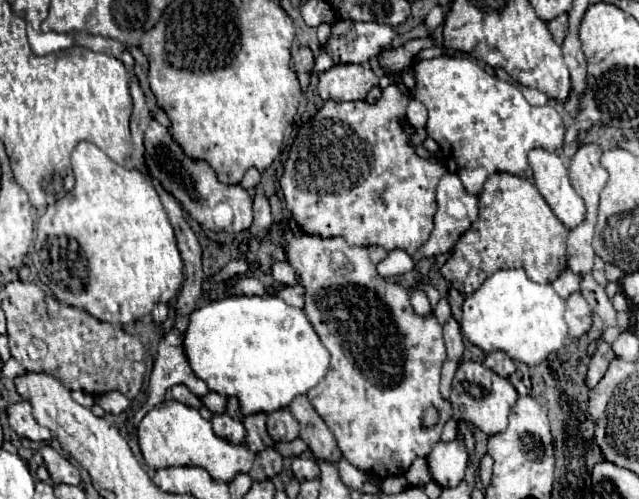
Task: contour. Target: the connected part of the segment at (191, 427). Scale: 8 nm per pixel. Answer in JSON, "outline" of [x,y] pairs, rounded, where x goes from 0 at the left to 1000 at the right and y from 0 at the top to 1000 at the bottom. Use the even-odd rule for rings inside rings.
{"outline":[[[257,802],[222,838],[216,850],[216,894],[235,938],[313,934],[326,942],[335,962],[347,966],[363,966],[369,950],[388,946],[397,926],[397,910],[385,894],[366,894],[335,874],[329,842],[319,842],[307,818],[275,802]]]}

